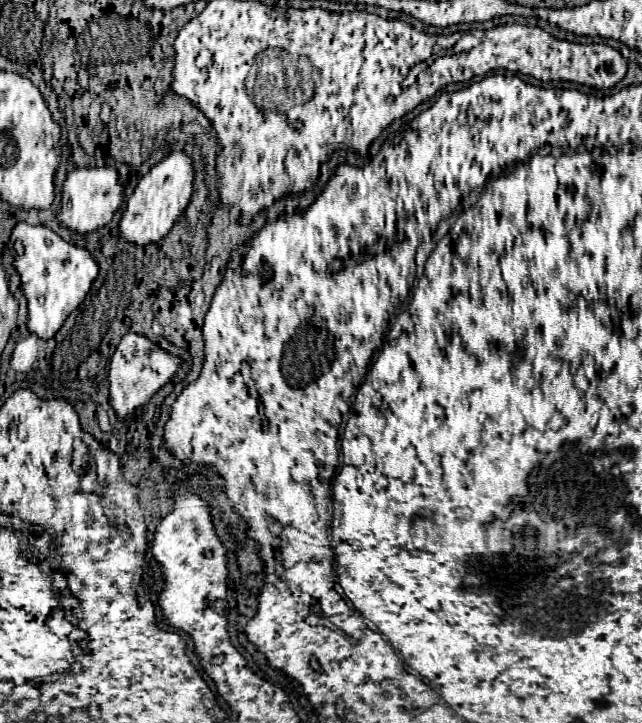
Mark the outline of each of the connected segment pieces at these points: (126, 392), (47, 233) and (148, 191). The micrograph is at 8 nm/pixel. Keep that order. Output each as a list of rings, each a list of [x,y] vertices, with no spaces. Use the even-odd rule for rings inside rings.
[[[136,333],[124,335],[116,353],[112,355],[110,371],[108,371],[110,405],[118,421],[124,421],[128,413],[148,403],[148,399],[178,371],[178,365],[180,365],[180,359],[170,357],[166,351],[162,351],[156,343],[152,343],[144,335],[136,335]]]
[[[16,223],[10,231],[14,269],[20,275],[20,289],[28,299],[28,331],[40,339],[50,339],[66,317],[84,301],[98,275],[98,265],[86,249],[66,243],[44,225]]]
[[[172,153],[154,165],[136,185],[118,221],[120,239],[138,247],[160,241],[186,209],[192,195],[192,161],[186,153]]]

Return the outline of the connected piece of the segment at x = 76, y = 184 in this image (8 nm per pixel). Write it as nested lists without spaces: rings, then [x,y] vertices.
[[[102,167],[102,169],[72,169],[64,183],[62,183],[62,201],[58,207],[58,223],[70,231],[76,233],[92,233],[100,227],[104,227],[110,219],[112,213],[120,207],[122,201],[122,191],[124,187],[118,181],[116,169]]]

